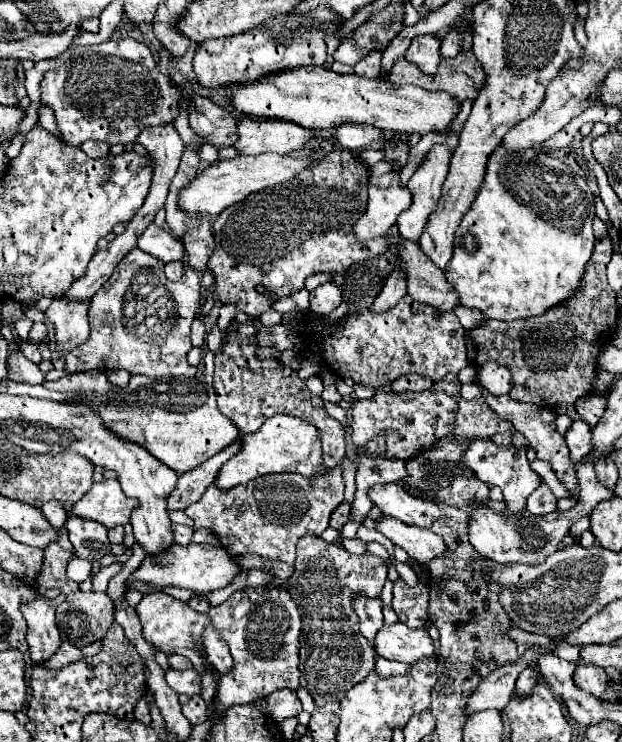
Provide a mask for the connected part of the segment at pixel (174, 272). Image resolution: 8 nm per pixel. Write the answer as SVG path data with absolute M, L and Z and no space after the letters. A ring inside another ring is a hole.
M168 262L164 266L164 272L168 280L180 280L184 274L184 262Z

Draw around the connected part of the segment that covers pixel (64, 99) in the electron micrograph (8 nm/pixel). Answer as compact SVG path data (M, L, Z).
M134 38L108 40L96 46L78 46L72 50L72 60L66 60L58 70L48 70L42 80L42 104L48 104L54 114L58 128L64 134L64 142L80 146L86 140L104 140L110 144L128 144L148 126L162 122L174 122L178 118L180 90L172 78L162 74L156 66L150 48Z

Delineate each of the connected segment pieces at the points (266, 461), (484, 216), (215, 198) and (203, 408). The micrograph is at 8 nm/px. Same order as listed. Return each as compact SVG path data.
M284 414L268 418L260 430L252 434L244 434L240 438L240 450L220 466L214 484L222 490L230 490L238 484L246 484L258 476L274 474L274 472L298 472L302 476L312 476L316 472L326 472L322 464L322 450L318 430L300 418L290 418Z
M576 134L576 160L574 146L562 150L564 158L550 154L536 154L534 158L534 154L534 148L530 148L508 156L504 148L496 148L488 160L486 178L476 200L456 228L454 256L446 266L446 278L460 294L462 306L482 310L488 318L510 322L540 316L572 298L594 250L592 220L598 184L582 154L582 134Z
M280 154L241 155L238 158L222 160L218 164L206 166L184 190L180 190L178 206L188 214L218 216L224 208L244 200L250 192L276 186L284 180L292 180L300 170L310 166L312 160L306 156L280 156Z
M80 372L58 382L44 382L48 390L72 392L78 404L92 404L102 416L106 428L120 438L140 444L160 462L170 466L176 474L184 474L232 442L240 438L236 424L220 414L214 398L214 388L202 378L148 378L130 376L126 388L116 388L108 382L106 372Z

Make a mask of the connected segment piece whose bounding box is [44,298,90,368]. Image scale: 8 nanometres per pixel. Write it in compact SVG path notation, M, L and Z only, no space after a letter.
M54 298L50 308L44 312L56 326L56 348L52 352L52 362L56 368L64 368L64 356L70 348L76 348L88 338L88 306L90 300L68 302L68 298Z

